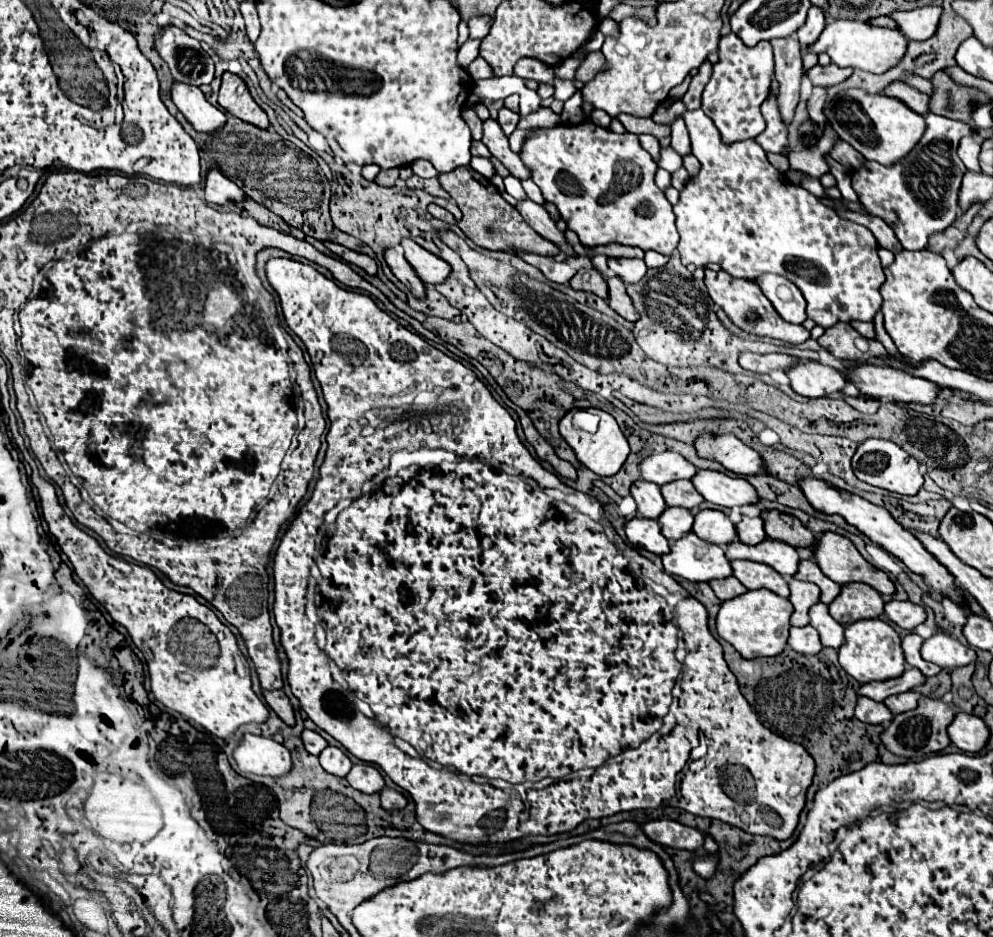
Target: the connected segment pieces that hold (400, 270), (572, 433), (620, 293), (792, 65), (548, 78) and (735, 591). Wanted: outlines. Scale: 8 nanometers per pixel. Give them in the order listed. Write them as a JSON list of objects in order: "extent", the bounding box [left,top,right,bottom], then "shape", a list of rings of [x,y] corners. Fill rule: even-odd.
[{"extent":[383,248,425,296],"shape":[[[387,248],[387,250],[383,250],[383,258],[389,264],[391,272],[397,276],[397,280],[401,280],[415,296],[423,296],[425,294],[423,282],[419,278],[415,278],[415,270],[411,270],[411,266],[407,266],[407,260],[403,258],[401,250]]]},{"extent":[559,410,629,476],"shape":[[[601,410],[601,422],[599,422],[599,428],[597,428],[595,434],[577,430],[573,426],[573,412],[567,412],[563,416],[563,420],[559,422],[559,432],[567,440],[567,444],[573,448],[573,452],[577,454],[577,460],[583,466],[587,466],[591,472],[599,474],[599,476],[615,476],[621,470],[621,466],[627,460],[627,456],[629,456],[627,438],[623,436],[621,428],[615,422],[615,418],[611,414],[607,414],[607,412],[603,412],[603,410]]]},{"extent":[609,276,639,322],"shape":[[[617,276],[609,278],[609,306],[611,306],[619,316],[623,316],[623,318],[629,320],[629,322],[637,322],[637,320],[639,320],[639,312],[635,310],[629,294],[625,292],[623,280],[617,278]]]},{"extent":[769,36,803,124],"shape":[[[795,36],[769,40],[775,54],[775,80],[779,82],[779,110],[785,124],[791,122],[793,110],[799,102],[799,84],[803,76],[801,50]]]},{"extent":[515,58,553,84],"shape":[[[521,58],[517,64],[515,64],[515,74],[519,78],[525,78],[525,80],[535,80],[539,84],[543,82],[553,82],[553,70],[549,66],[543,66],[543,62],[535,62],[531,58]]]},{"extent":[709,576,745,600],"shape":[[[731,576],[731,578],[725,578],[725,580],[715,580],[715,582],[709,582],[709,586],[713,588],[713,592],[715,592],[715,596],[719,598],[719,600],[731,600],[731,598],[737,598],[739,594],[743,594],[745,592],[745,586],[735,578],[735,576]]]}]

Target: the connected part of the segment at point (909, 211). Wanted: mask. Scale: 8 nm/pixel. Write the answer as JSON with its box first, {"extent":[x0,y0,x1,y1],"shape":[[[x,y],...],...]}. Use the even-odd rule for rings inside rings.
{"extent":[851,114,975,250],"shape":[[[937,114],[925,116],[925,132],[917,142],[915,150],[911,150],[905,158],[891,166],[881,166],[877,162],[865,162],[859,170],[851,172],[853,190],[859,194],[861,204],[865,206],[869,216],[883,218],[895,232],[899,244],[905,250],[925,250],[927,242],[933,234],[947,230],[959,212],[959,188],[963,178],[963,164],[957,158],[957,144],[963,136],[975,136],[971,126],[963,126],[963,122],[955,122],[949,118],[939,118]]]}

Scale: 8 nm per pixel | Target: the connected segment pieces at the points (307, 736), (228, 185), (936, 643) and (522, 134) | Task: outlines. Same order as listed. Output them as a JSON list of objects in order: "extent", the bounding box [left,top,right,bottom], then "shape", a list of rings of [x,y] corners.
[{"extent":[301,730,327,756],"shape":[[[303,730],[303,732],[301,732],[301,740],[303,740],[305,750],[307,750],[309,754],[315,754],[315,756],[327,746],[325,738],[321,738],[321,736],[319,736],[317,732],[313,732],[313,730]]]},{"extent":[203,166,247,204],"shape":[[[215,166],[209,168],[203,186],[203,198],[209,204],[227,204],[227,202],[241,202],[247,200],[241,188],[237,188],[229,178],[225,178]]]},{"extent":[921,632,977,668],"shape":[[[937,632],[927,638],[921,646],[921,656],[941,668],[959,668],[977,660],[975,650],[971,646],[961,644],[945,632]]]},{"extent":[509,130,527,152],"shape":[[[515,130],[511,136],[509,136],[509,144],[511,144],[511,150],[513,152],[521,152],[521,148],[523,148],[523,140],[527,138],[527,130]]]}]

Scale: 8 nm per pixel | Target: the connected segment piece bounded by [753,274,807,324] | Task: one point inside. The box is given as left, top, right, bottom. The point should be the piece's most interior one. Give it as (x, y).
(784, 295)

